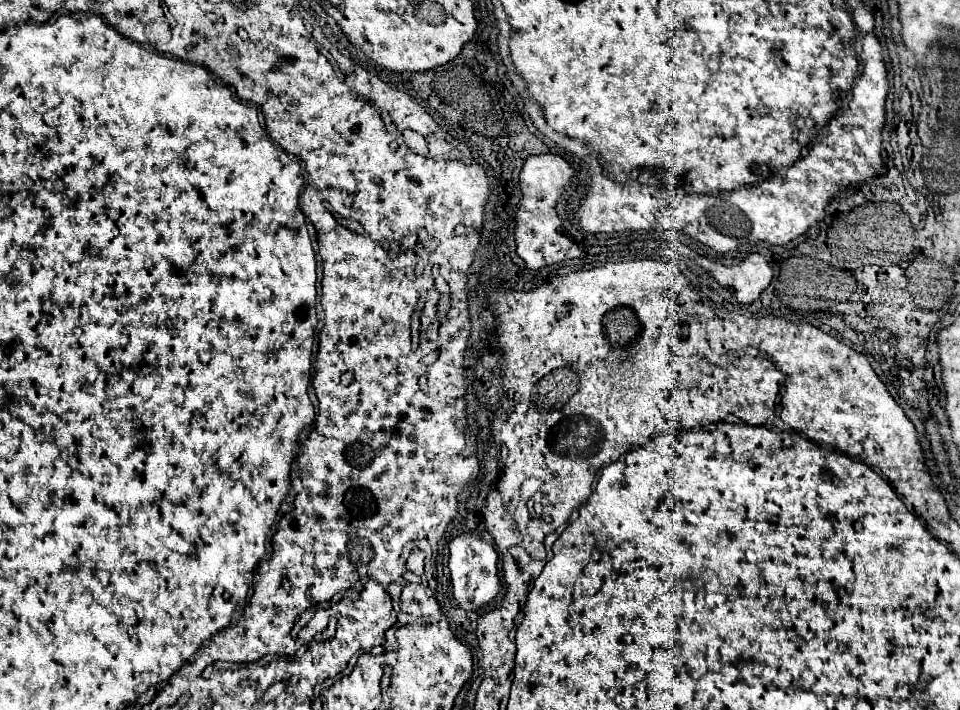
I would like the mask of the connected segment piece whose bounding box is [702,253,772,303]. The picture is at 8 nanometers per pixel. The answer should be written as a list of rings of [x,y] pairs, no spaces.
[[[752,253],[740,265],[722,265],[710,259],[702,261],[702,269],[712,273],[722,287],[732,287],[740,303],[752,303],[772,281],[772,267],[760,253]]]

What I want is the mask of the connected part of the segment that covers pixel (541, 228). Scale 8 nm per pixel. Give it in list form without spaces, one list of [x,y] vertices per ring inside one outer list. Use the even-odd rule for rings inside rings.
[[[534,155],[528,157],[522,173],[520,173],[520,187],[522,187],[522,203],[516,213],[516,245],[518,255],[524,259],[528,269],[542,269],[552,263],[562,263],[566,259],[580,259],[590,253],[590,249],[584,249],[576,245],[564,231],[560,231],[562,219],[556,213],[556,203],[564,189],[570,185],[574,175],[574,169],[568,161],[564,161],[560,155]]]

